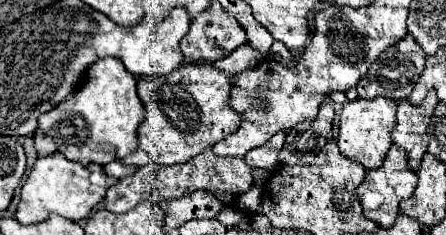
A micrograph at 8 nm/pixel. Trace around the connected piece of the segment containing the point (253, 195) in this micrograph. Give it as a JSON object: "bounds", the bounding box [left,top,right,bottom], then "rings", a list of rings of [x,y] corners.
{"bounds":[239,186,261,212],"rings":[[[255,186],[239,196],[239,206],[243,208],[243,212],[255,212],[259,208],[259,202],[261,202],[261,188]]]}

